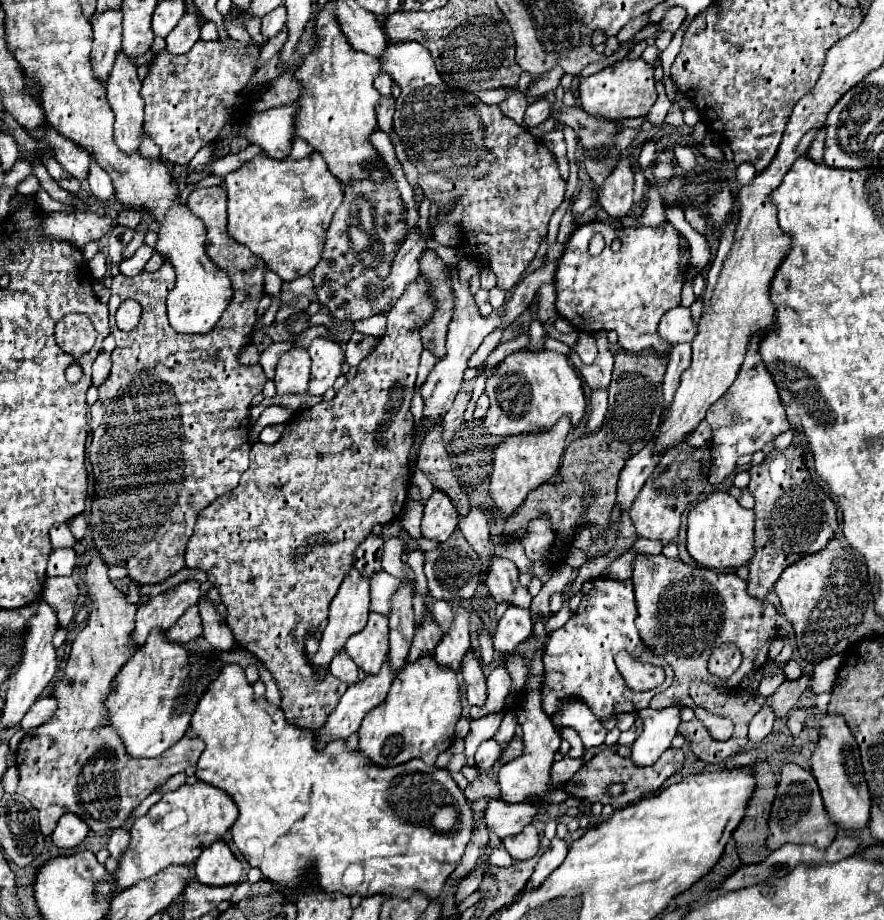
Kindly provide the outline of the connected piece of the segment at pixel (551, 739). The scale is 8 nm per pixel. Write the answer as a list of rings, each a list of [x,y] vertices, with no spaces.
[[[529,682],[529,690],[525,694],[525,702],[519,706],[517,718],[521,724],[521,732],[523,732],[523,756],[515,758],[513,762],[505,764],[499,770],[499,786],[501,786],[501,798],[509,804],[515,802],[525,802],[529,798],[543,798],[547,796],[549,802],[563,802],[567,798],[567,794],[563,792],[563,784],[559,784],[559,788],[553,794],[547,794],[549,788],[549,770],[551,764],[555,760],[555,752],[559,750],[561,744],[561,736],[557,732],[557,728],[553,726],[553,722],[549,720],[549,716],[543,712],[541,708],[541,692],[539,692],[541,682]]]

